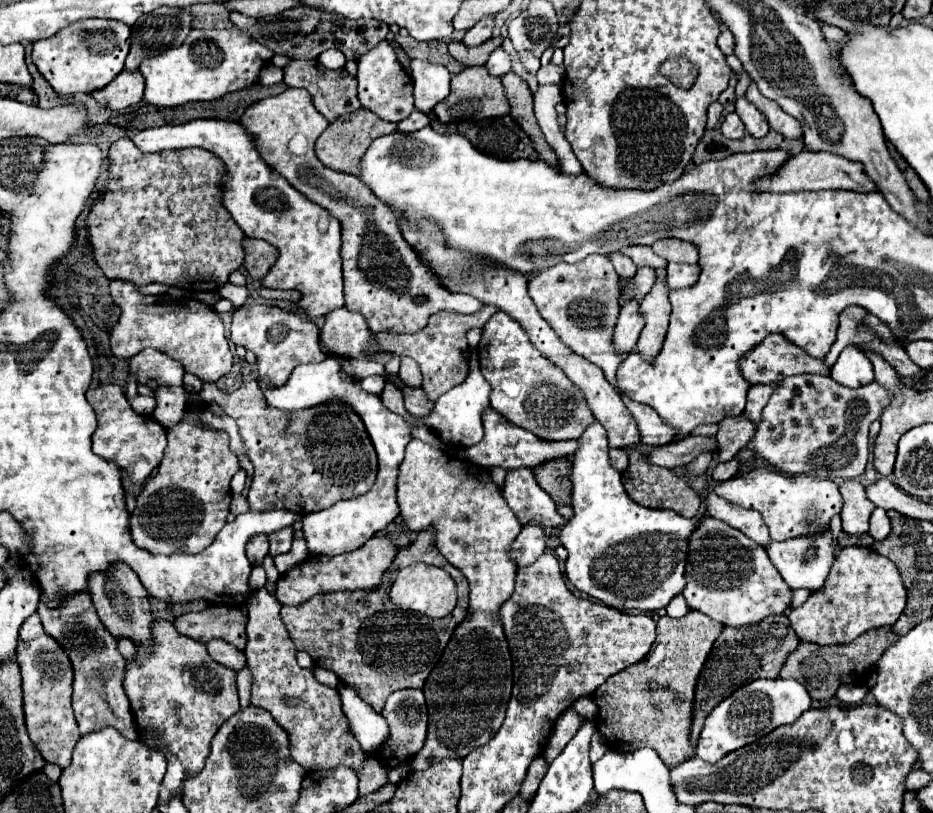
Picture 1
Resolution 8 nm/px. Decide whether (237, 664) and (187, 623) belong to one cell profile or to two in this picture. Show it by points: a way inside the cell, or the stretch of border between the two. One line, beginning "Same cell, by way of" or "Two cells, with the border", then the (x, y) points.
Two cells, with the border (206, 645), (211, 639), (220, 639), (225, 640), (226, 642), (228, 642), (228, 644), (232, 644), (232, 646), (236, 647), (238, 650), (244, 651)

